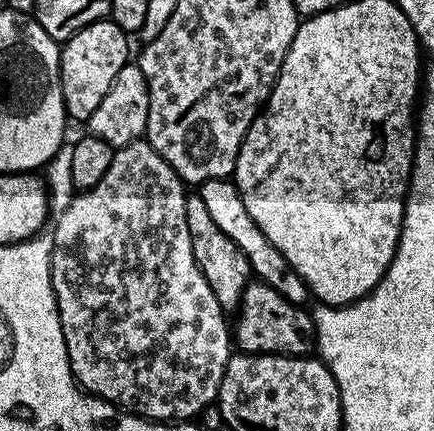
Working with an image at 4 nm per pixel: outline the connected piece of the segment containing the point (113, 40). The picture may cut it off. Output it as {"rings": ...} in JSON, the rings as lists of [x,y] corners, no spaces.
{"rings":[[[104,18],[77,30],[67,40],[62,41],[59,53],[59,77],[65,110],[72,121],[85,122],[101,106],[113,78],[129,63],[127,56],[128,33],[121,30],[110,18]]]}

